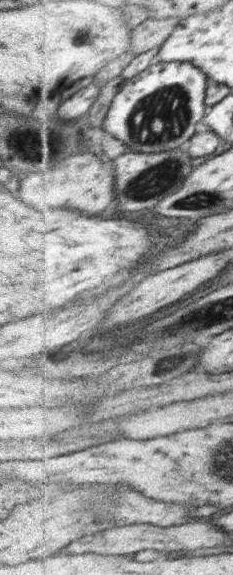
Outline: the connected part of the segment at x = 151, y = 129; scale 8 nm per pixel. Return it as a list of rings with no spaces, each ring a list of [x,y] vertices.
[[[160,62],[129,78],[105,115],[102,129],[122,139],[136,153],[160,153],[191,140],[207,106],[207,75],[188,62]]]

